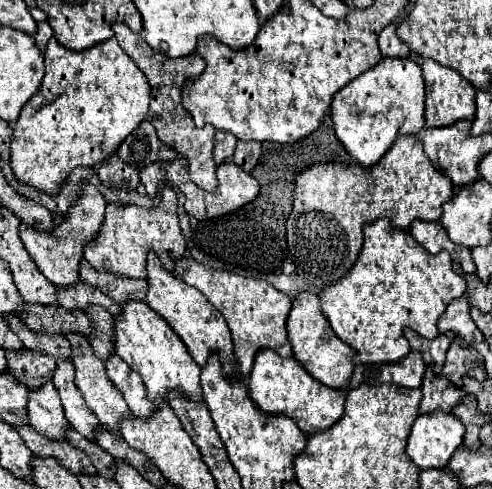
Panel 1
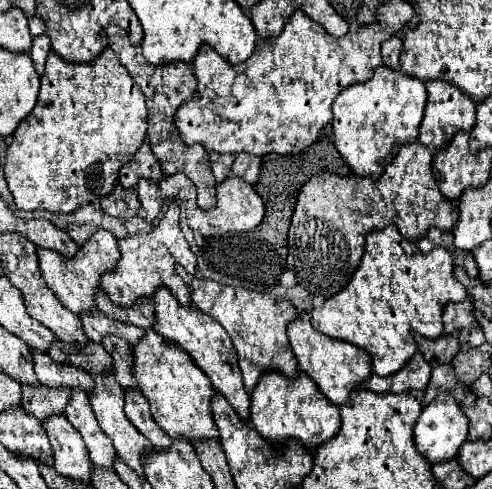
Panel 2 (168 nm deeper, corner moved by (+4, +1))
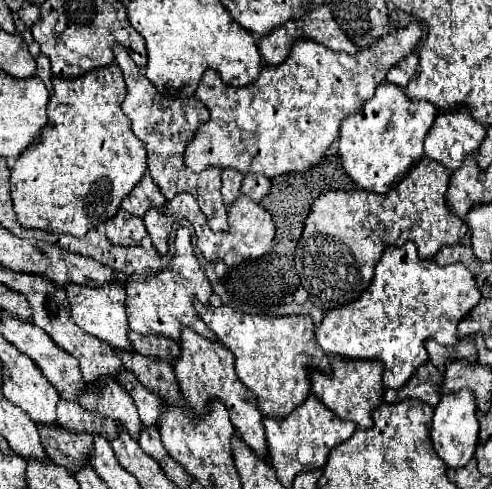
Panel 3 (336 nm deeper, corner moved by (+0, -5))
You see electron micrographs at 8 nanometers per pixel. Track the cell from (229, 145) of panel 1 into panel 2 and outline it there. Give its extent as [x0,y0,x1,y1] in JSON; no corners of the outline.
[209,152,235,184]

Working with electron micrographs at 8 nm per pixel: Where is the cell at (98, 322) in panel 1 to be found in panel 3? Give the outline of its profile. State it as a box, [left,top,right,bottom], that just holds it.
[117,368,161,426]

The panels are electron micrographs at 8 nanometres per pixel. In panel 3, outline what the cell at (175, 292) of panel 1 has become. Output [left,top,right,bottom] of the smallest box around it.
[173,326,267,458]

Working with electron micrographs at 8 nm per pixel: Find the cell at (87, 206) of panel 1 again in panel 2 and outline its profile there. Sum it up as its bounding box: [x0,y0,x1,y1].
[37,230,119,314]

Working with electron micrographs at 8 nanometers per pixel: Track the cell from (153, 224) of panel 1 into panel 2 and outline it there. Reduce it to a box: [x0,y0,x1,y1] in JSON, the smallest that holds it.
[101,202,197,308]

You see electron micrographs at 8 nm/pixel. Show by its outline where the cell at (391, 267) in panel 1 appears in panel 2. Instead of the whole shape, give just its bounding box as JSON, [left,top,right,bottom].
[311,226,467,376]

